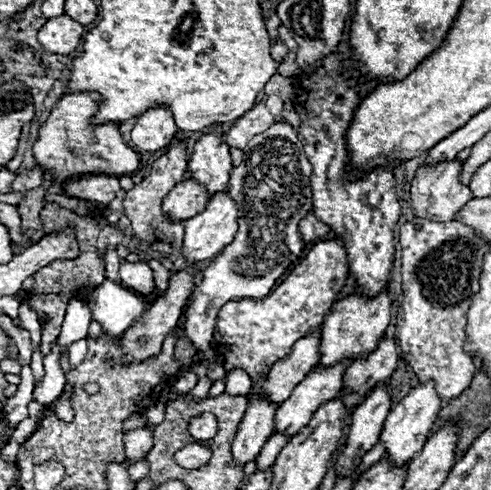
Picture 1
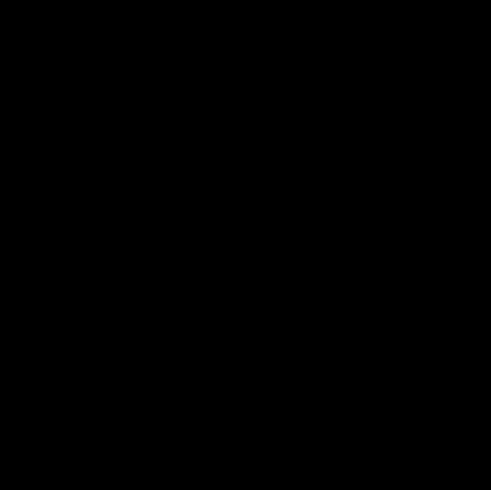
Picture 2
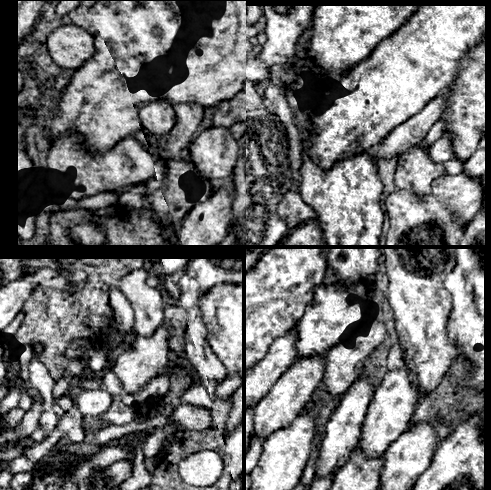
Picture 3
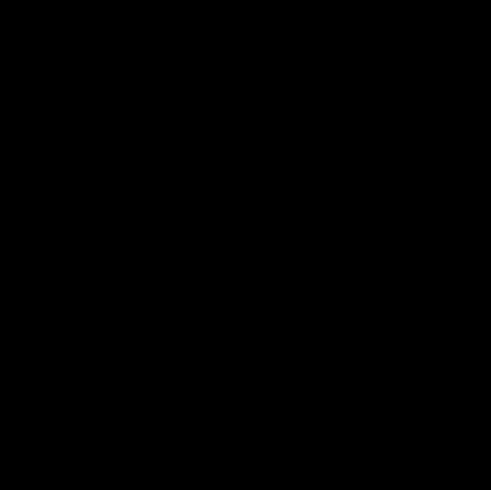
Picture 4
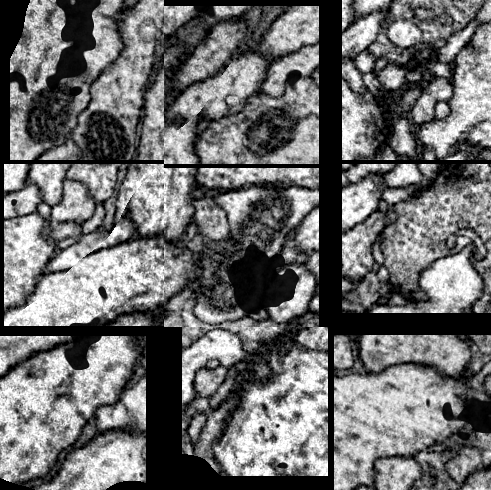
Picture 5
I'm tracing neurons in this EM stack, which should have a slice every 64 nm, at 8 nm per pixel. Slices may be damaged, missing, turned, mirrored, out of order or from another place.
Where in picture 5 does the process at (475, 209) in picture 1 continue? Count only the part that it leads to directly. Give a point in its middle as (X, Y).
(46, 171)

